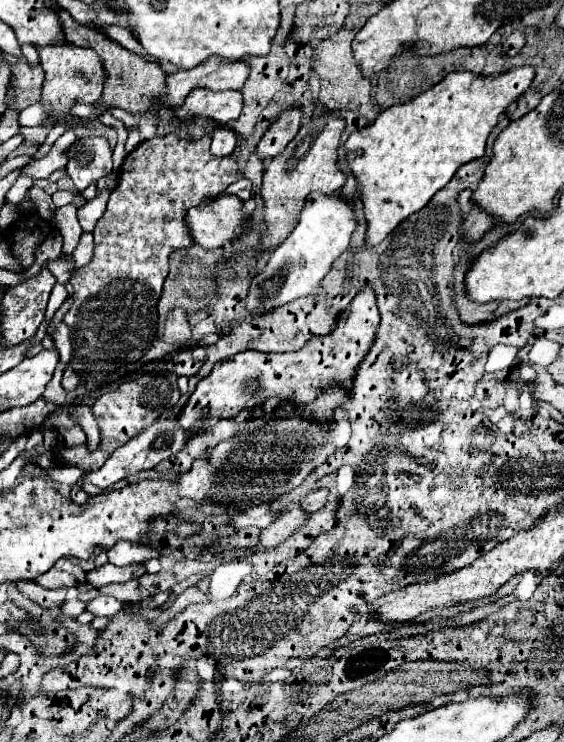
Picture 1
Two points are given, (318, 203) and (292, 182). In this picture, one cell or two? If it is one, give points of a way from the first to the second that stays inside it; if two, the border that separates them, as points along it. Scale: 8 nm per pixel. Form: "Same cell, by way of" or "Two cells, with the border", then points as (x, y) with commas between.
Two cells, with the border (282, 244), (297, 225), (301, 210), (304, 210), (305, 202), (308, 201), (308, 197), (312, 193), (322, 192), (330, 194), (340, 192)

